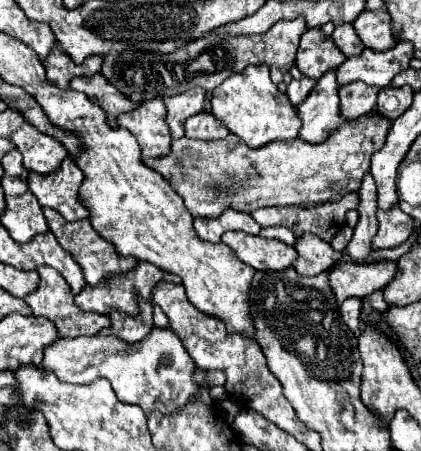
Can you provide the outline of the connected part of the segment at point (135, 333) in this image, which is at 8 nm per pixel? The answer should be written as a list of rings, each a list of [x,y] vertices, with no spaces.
[[[144,298],[138,300],[138,314],[130,316],[120,310],[110,314],[110,328],[104,328],[102,334],[114,334],[126,342],[140,342],[154,326],[152,322],[152,304]]]

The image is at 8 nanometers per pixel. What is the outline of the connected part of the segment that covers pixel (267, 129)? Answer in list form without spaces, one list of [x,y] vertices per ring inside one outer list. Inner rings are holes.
[[[248,66],[242,72],[226,78],[212,90],[210,106],[210,112],[250,148],[260,148],[272,140],[294,140],[300,132],[300,118],[288,96],[282,94],[276,84],[272,84],[268,66]]]

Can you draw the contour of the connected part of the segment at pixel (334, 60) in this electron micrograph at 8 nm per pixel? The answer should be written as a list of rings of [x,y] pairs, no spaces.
[[[320,28],[306,30],[300,38],[296,66],[304,76],[318,80],[328,70],[338,68],[344,60],[346,56],[338,50],[334,40],[326,36]]]

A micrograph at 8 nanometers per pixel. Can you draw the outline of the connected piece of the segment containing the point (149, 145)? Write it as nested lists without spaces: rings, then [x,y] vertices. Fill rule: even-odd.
[[[160,98],[142,102],[132,112],[118,116],[118,126],[130,130],[138,140],[142,150],[142,160],[168,154],[172,138],[168,126],[164,124],[164,116],[166,116],[166,108]]]

